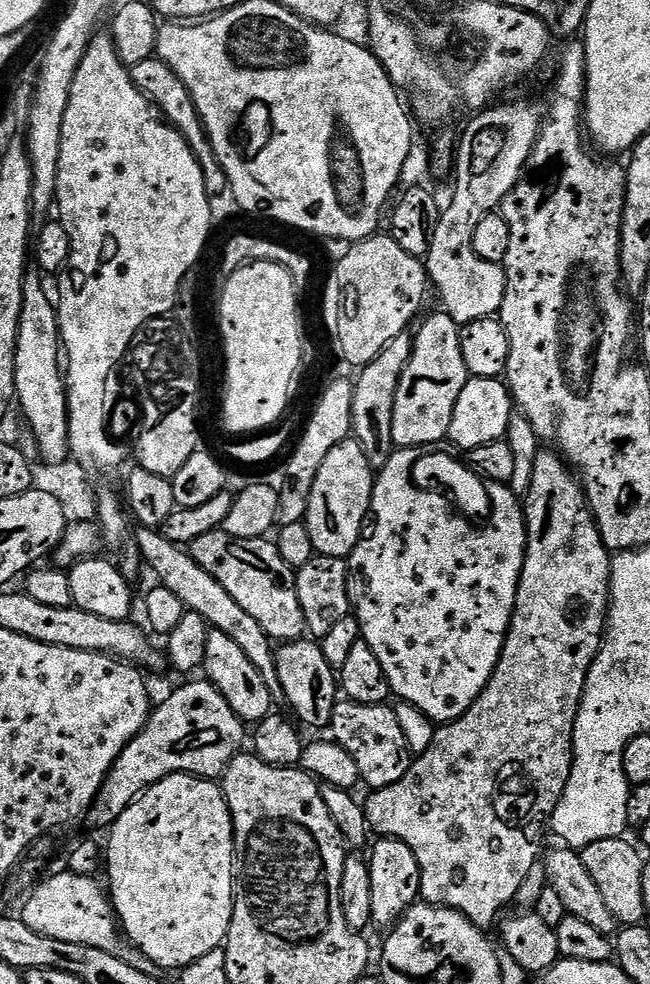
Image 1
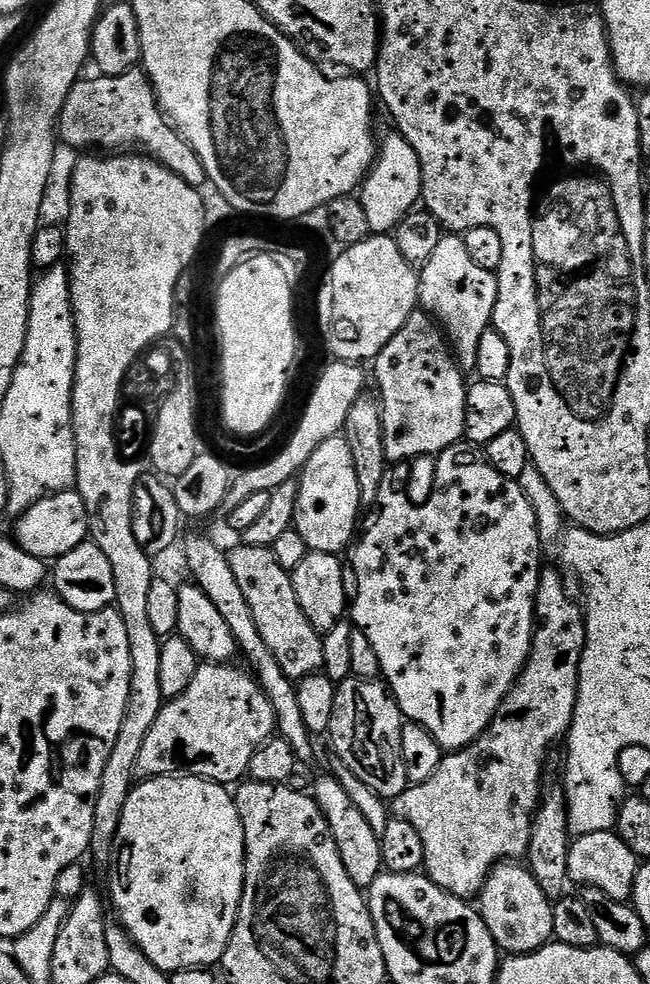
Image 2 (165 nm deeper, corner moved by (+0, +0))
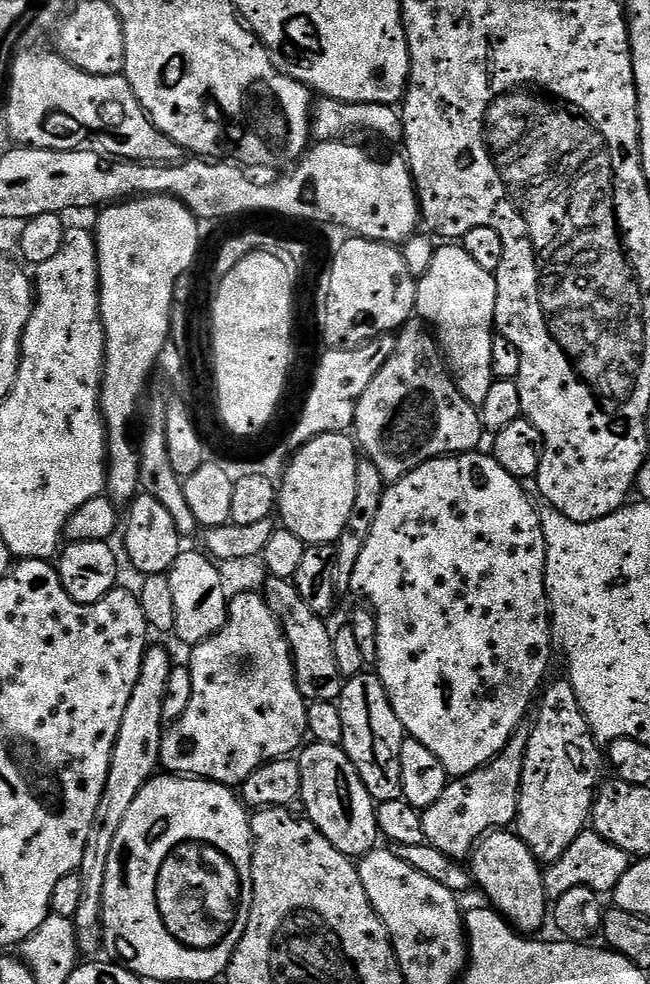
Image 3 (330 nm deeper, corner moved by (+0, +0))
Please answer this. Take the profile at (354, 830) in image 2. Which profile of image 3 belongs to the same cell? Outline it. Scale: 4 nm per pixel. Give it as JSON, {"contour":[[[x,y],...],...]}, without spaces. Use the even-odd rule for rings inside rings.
{"contour":[[[315,742],[309,743],[298,759],[302,778],[299,803],[308,811],[305,812],[307,819],[342,855],[349,858],[367,856],[377,847],[376,840],[381,839],[376,821],[378,804],[366,790],[354,762],[350,762],[341,745]]]}

